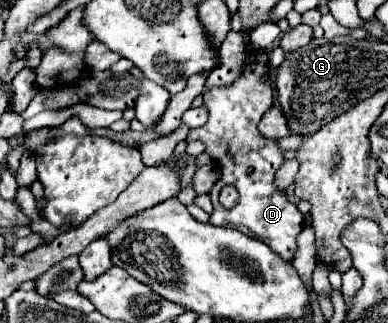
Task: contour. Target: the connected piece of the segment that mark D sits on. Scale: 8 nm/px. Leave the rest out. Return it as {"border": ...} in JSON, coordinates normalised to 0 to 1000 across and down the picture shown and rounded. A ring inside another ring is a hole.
{"border":[[[644,155],[624,198],[619,235],[588,266],[552,266],[521,291],[526,334],[536,341],[536,378],[521,396],[495,396],[479,440],[521,440],[526,471],[552,495],[567,526],[567,551],[557,576],[546,576],[541,613],[552,632],[552,656],[541,663],[541,693],[562,700],[577,693],[588,706],[608,706],[624,724],[675,743],[691,755],[711,786],[753,805],[763,780],[763,731],[778,712],[778,663],[742,619],[742,607],[711,582],[706,545],[711,526],[732,508],[732,464],[716,452],[711,433],[680,427],[665,409],[665,378],[686,341],[696,341],[706,297],[701,297],[701,248],[691,211],[691,173],[680,161]],[[577,446],[577,477],[557,489],[557,452]],[[649,514],[655,533],[634,539],[634,520]],[[577,570],[603,570],[619,594],[619,619],[608,644],[582,650],[562,625],[562,601]]]}

